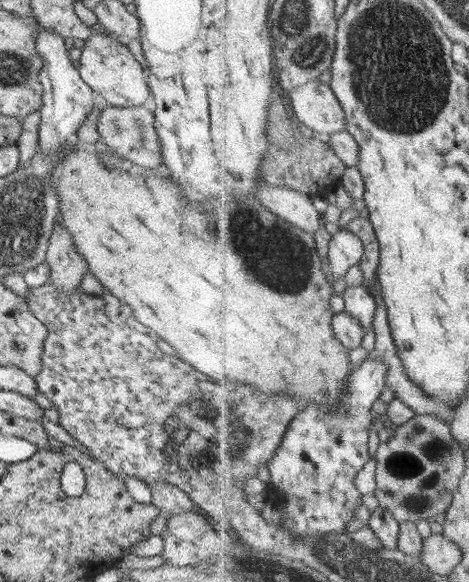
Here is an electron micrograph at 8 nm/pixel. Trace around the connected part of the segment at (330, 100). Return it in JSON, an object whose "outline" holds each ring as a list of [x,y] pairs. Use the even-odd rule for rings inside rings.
{"outline":[[[312,80],[292,90],[289,98],[294,115],[315,132],[332,135],[347,130],[345,110],[331,85]]]}

